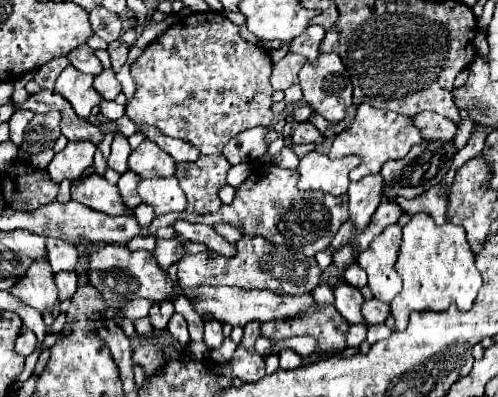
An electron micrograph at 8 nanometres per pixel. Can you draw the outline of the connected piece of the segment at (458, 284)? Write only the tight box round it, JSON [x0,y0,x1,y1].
[391,213,481,331]

